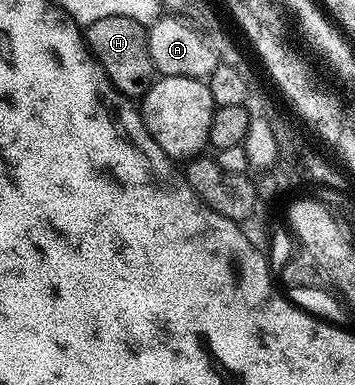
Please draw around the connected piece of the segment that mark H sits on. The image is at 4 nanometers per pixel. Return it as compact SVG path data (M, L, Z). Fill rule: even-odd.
M105 17L102 21L87 24L82 34L88 50L100 62L106 77L117 91L136 101L152 88L158 72L154 61L150 61L147 27L130 17Z

